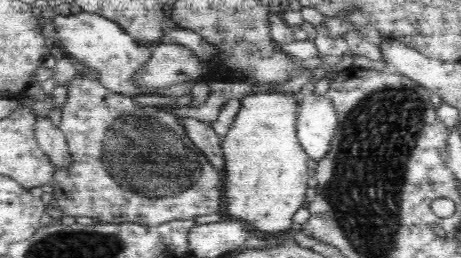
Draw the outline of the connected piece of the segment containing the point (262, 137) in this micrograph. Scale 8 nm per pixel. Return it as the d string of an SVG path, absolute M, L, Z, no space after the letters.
M252 92L242 98L241 107L228 133L221 142L226 158L226 182L223 182L226 196L226 212L234 220L252 226L260 232L284 232L292 226L295 212L302 209L308 190L308 154L300 148L297 138L297 114L302 98L292 94Z

